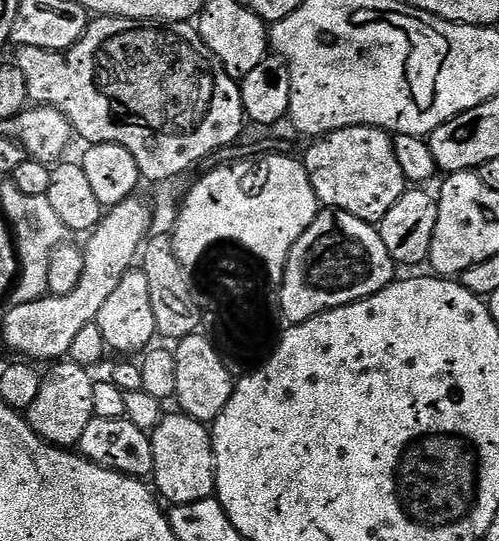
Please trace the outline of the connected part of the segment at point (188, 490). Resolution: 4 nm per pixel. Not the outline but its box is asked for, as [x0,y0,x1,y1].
[149,412,215,506]

